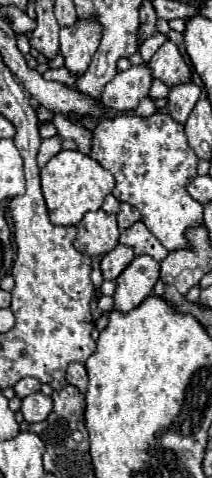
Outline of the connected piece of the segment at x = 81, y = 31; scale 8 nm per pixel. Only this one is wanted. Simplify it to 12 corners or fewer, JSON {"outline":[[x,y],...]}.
{"outline":[[95,19],[61,29],[65,69],[87,71],[101,39]]}

